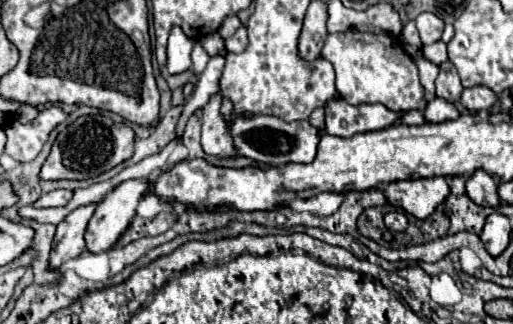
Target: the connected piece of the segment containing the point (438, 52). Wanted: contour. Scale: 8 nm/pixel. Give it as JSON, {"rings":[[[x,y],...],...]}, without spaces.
{"rings":[[[438,40],[436,44],[430,44],[426,48],[422,46],[422,52],[424,52],[426,60],[430,60],[434,64],[442,64],[442,62],[448,60],[448,56],[446,56],[446,44],[442,40]]]}

